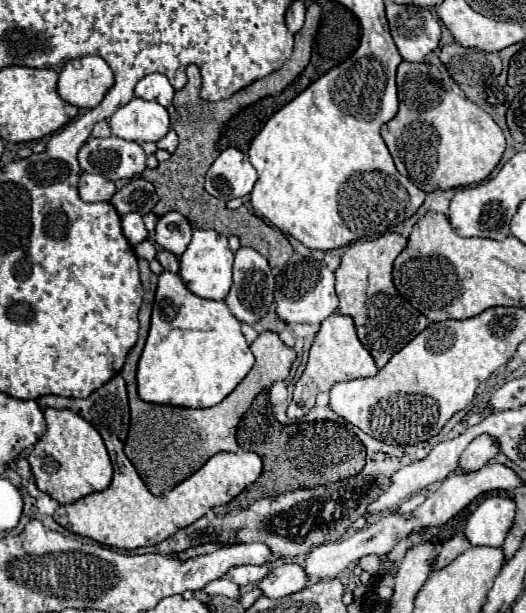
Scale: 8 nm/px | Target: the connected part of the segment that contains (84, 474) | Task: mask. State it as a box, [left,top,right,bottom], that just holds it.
[27,408,113,504]

